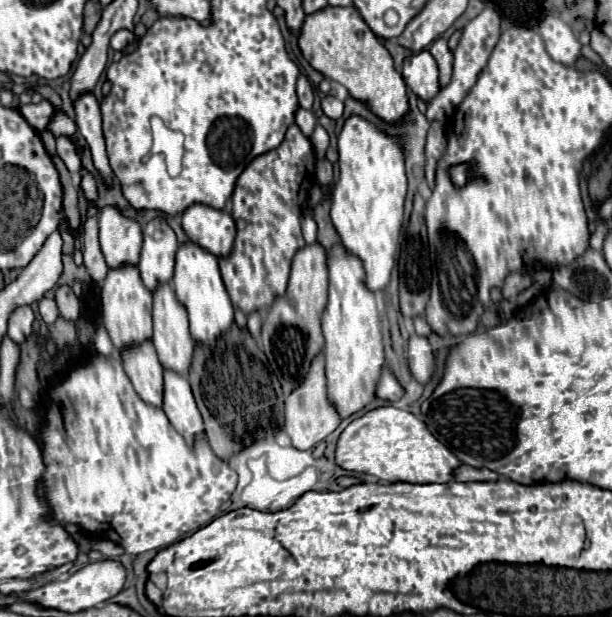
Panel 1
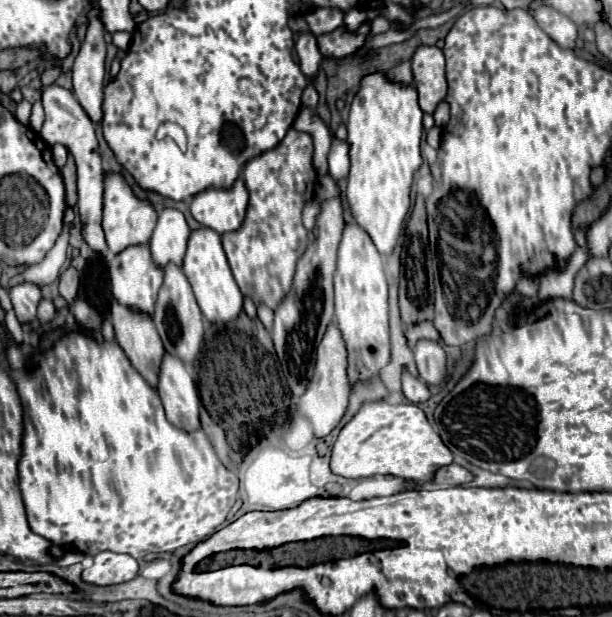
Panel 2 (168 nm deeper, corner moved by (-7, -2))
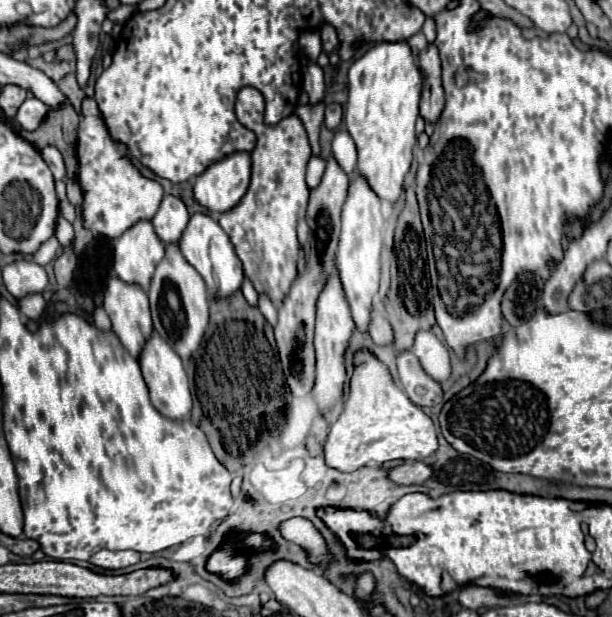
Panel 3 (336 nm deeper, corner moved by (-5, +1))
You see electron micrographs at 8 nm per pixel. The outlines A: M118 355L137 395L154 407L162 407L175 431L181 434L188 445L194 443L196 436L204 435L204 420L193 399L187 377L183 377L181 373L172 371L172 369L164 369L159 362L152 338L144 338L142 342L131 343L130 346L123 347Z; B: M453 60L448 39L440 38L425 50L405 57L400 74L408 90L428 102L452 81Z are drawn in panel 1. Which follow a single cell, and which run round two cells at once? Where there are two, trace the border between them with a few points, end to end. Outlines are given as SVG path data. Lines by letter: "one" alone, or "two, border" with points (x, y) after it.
A: two, border (164, 369), (162, 372), (162, 406)
B: two, border (428, 48), (428, 51), (436, 60), (437, 81), (440, 87)

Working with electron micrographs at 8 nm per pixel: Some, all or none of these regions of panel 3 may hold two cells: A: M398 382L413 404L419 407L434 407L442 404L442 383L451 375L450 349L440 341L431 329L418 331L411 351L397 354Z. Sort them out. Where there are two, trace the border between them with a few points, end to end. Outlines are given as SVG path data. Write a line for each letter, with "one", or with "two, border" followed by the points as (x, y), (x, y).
A: two, border (410, 351), (415, 355), (421, 367), (441, 384)

